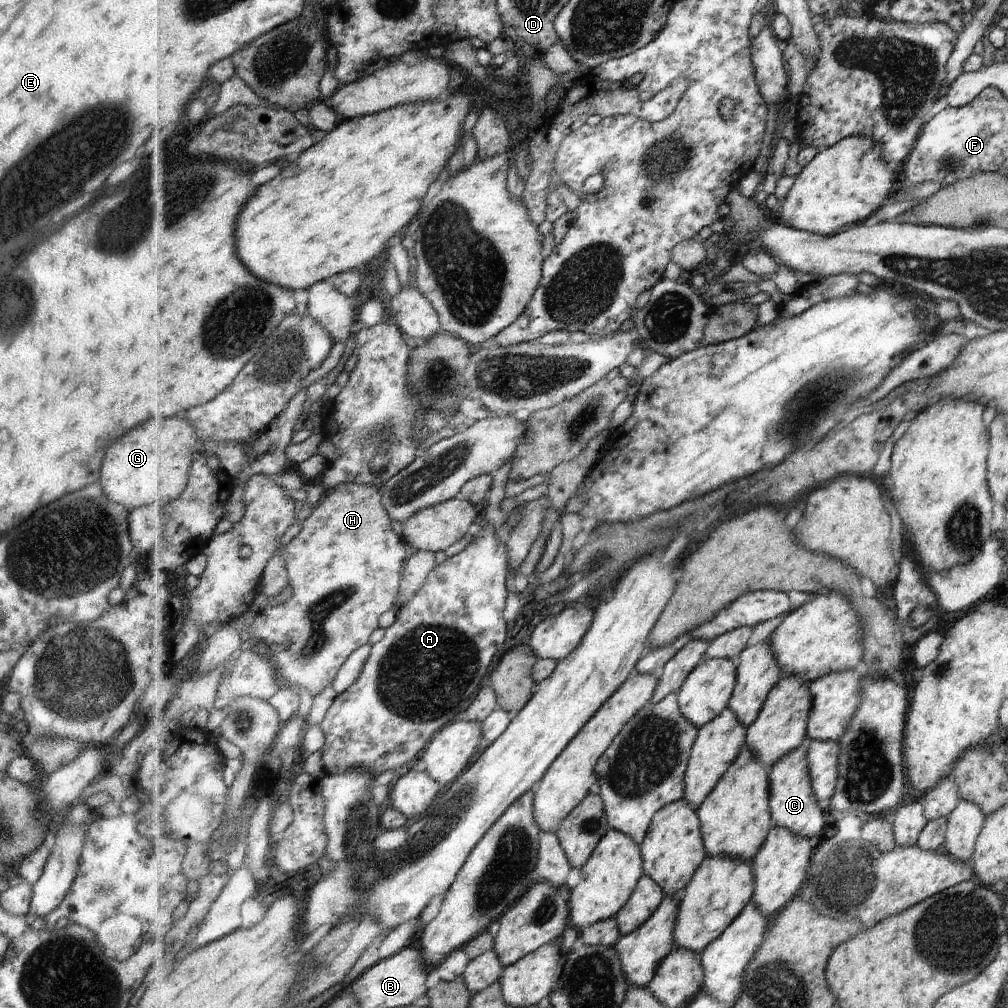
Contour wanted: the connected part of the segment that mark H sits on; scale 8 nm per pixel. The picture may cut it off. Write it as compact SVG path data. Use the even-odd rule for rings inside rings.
M342 483L331 489L327 497L322 502L317 504L312 510L311 515L303 522L300 532L285 544L285 552L283 558L287 562L287 571L289 574L289 585L293 592L290 598L281 604L266 608L259 611L253 623L248 628L250 637L254 637L260 644L262 649L267 650L269 658L273 660L273 664L279 668L279 674L289 680L290 685L298 688L307 688L310 694L315 697L319 696L325 688L334 687L335 678L341 671L343 664L346 664L349 656L354 655L355 650L359 650L363 646L369 644L371 634L379 628L379 618L396 606L400 589L402 588L402 580L406 563L411 556L411 549L404 541L402 536L399 536L393 528L391 528L391 519L387 514L386 508L383 508L383 496L381 487L376 485L363 485L362 483Z

